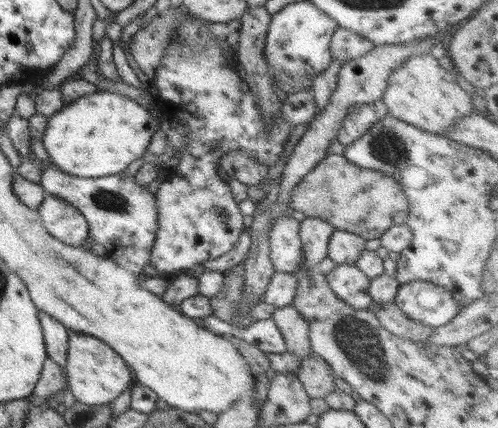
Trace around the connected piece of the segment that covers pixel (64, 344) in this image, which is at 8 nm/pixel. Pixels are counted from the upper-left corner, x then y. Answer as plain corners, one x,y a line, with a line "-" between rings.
39,311
38,318
43,330
46,354
62,369
65,376
65,367
68,358
68,329
60,324
53,316

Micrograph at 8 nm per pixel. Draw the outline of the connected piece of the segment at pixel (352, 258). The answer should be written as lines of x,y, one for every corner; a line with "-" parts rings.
336,229
328,243
328,258
336,265
355,264
365,249
365,239
347,230

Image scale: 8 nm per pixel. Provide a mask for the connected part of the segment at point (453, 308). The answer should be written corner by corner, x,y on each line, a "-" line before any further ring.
425,280
399,285
394,301
409,318
433,329
448,324
461,310
451,292

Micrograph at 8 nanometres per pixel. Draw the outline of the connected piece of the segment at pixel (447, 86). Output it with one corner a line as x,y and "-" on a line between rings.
431,53
415,54
390,72
392,74
388,77
382,102
388,108
388,115
397,120
406,121
425,132
444,137
449,126
476,111
470,96
456,82
455,71
444,70

